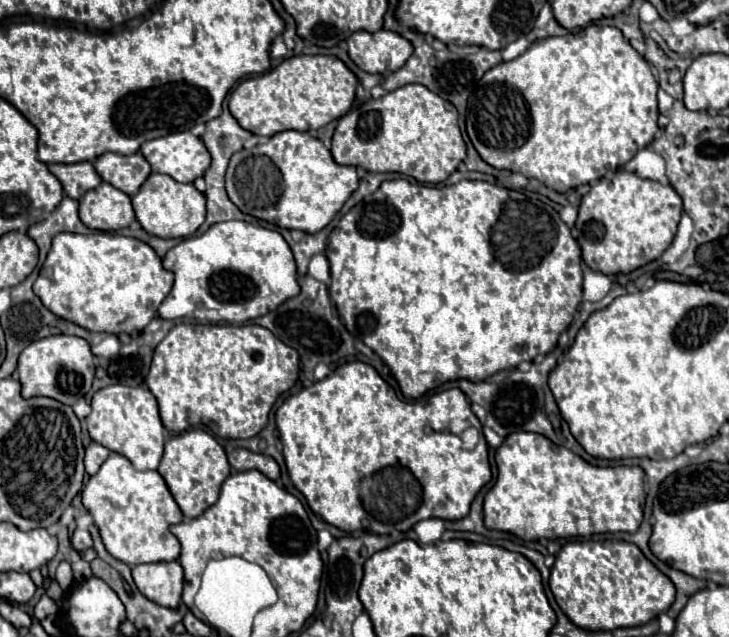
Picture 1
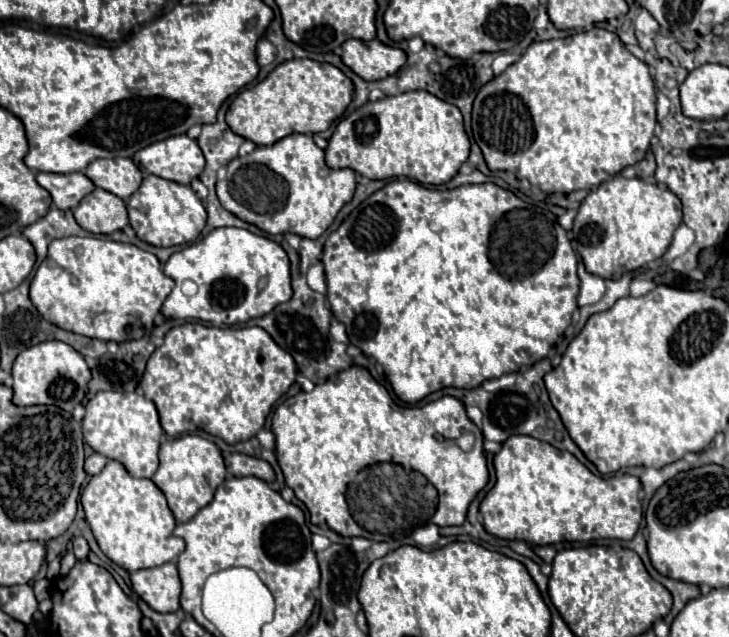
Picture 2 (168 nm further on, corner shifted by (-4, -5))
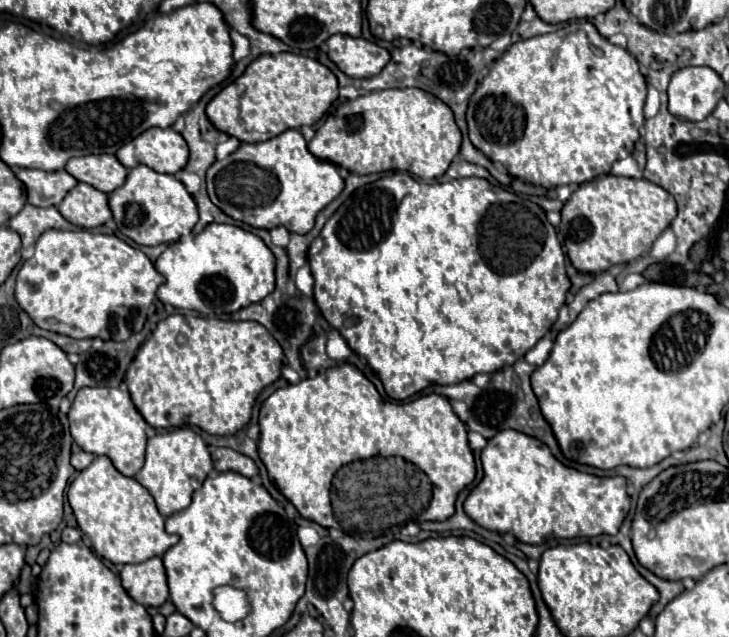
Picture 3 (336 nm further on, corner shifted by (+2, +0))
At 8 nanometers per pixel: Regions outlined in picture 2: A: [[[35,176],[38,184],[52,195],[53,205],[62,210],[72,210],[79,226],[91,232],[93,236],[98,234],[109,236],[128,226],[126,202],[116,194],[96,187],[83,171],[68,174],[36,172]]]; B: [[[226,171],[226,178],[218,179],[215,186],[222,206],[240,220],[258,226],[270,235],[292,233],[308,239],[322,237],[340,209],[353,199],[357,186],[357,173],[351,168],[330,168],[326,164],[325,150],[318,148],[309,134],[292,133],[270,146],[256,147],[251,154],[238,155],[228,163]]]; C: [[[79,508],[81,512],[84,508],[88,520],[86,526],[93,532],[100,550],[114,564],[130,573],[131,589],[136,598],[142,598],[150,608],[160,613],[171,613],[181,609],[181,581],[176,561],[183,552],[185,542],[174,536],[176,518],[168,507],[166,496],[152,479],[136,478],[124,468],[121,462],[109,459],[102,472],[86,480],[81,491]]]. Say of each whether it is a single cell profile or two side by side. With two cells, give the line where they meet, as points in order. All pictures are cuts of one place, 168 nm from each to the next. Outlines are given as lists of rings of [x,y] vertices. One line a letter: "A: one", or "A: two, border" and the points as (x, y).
A: two, border (96, 188), (88, 193), (74, 210)
B: one
C: two, border (175, 562), (173, 560), (166, 561), (160, 565), (136, 569), (130, 573)

